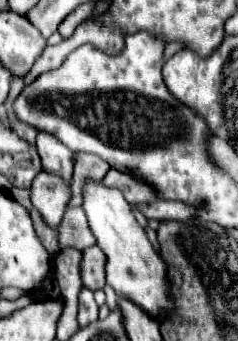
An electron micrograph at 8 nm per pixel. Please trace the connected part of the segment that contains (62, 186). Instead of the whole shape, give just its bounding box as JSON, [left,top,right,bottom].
[30,171,70,227]

